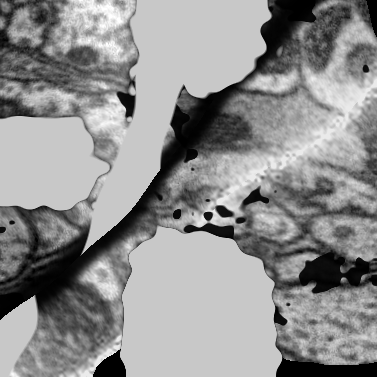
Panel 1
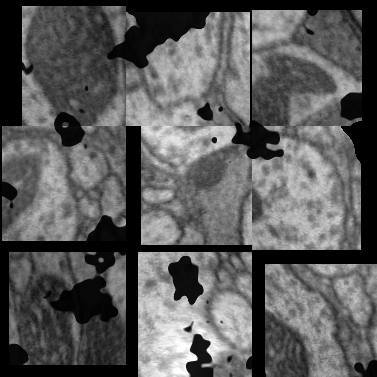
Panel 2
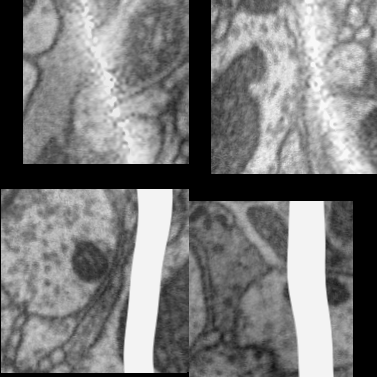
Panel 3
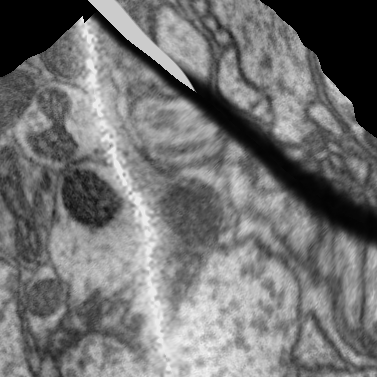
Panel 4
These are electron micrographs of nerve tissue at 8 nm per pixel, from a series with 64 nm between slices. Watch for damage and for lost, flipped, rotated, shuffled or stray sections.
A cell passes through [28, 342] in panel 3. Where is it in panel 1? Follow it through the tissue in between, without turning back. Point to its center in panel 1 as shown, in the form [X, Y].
[25, 24]

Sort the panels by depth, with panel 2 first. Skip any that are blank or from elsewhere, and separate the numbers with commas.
2, 3, 1, 4

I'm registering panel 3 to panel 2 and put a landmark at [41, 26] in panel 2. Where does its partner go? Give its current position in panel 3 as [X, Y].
[238, 164]

